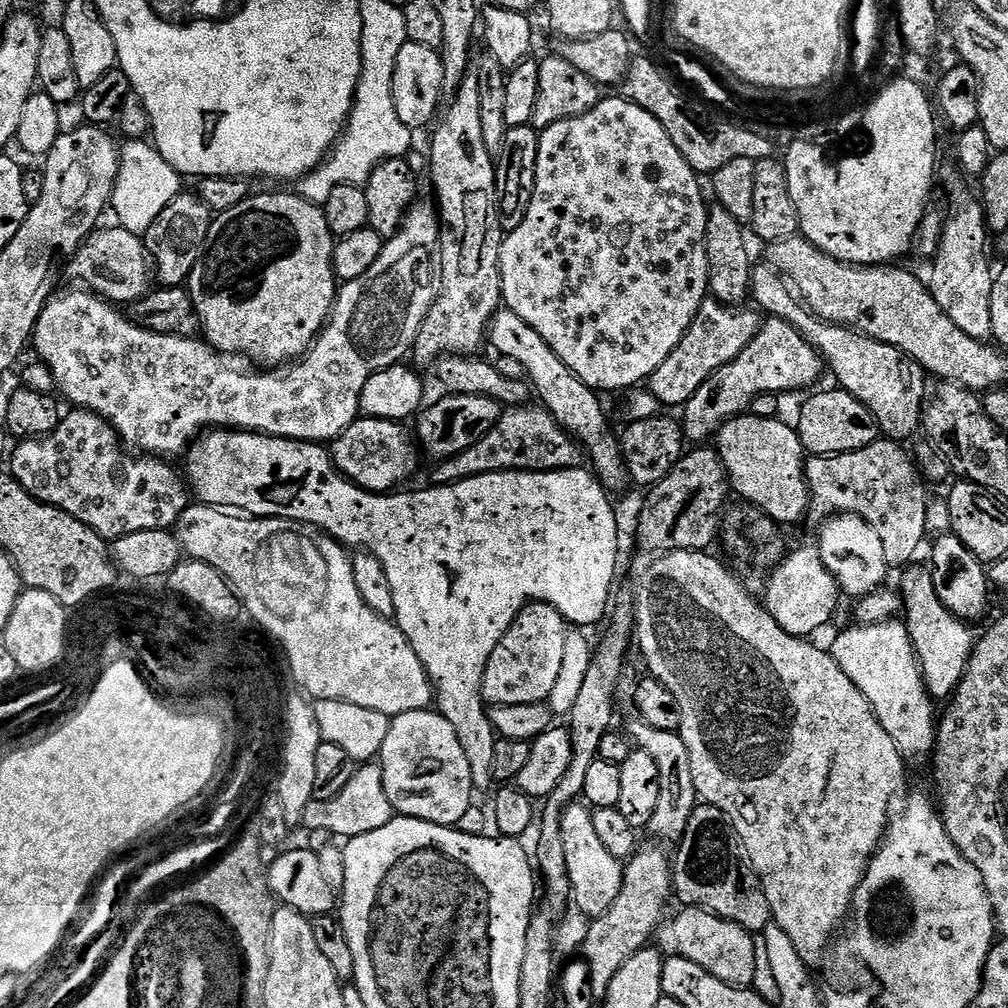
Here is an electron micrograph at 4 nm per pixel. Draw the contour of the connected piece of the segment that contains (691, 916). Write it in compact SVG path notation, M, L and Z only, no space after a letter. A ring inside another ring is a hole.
M681 907L679 911L672 920L675 955L696 962L702 970L706 970L706 974L714 974L714 978L730 986L752 988L756 980L756 956L758 960L758 944L752 941L755 940L753 933L701 908Z

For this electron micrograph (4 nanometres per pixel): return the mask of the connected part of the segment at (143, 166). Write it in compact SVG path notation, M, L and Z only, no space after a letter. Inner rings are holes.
M128 140L119 145L120 169L110 201L110 212L120 219L117 220L119 227L139 237L143 237L150 226L154 226L154 222L167 210L170 202L174 202L174 198L182 192L180 173L174 170L174 166L170 166L170 162L166 162L166 158L162 158L155 146L145 140Z

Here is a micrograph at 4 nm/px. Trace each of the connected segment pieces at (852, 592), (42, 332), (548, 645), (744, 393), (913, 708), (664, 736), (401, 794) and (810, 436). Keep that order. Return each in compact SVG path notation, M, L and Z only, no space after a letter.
M837 514L823 521L818 551L826 570L836 580L836 587L845 597L869 596L885 583L890 575L884 543L862 518Z
M417 202L409 208L408 215L404 217L404 222L400 225L400 228L394 235L385 239L384 249L378 258L378 262L374 262L374 266L370 266L370 270L366 270L366 274L362 274L362 278L347 281L337 291L336 304L332 307L332 315L328 317L327 324L325 324L320 335L316 337L316 343L299 360L289 363L287 366L280 366L275 370L255 372L254 369L247 368L244 365L247 363L243 359L237 358L232 354L218 352L203 339L184 340L181 336L154 334L132 323L119 307L109 304L107 300L97 296L91 290L76 290L80 292L64 293L61 291L59 294L53 295L48 303L45 304L42 314L38 318L36 330L32 333L31 343L34 345L34 348L36 344L36 352L40 355L37 356L39 363L48 369L48 375L52 377L58 392L60 388L61 393L59 392L59 395L61 397L64 395L72 403L72 406L75 406L77 409L94 412L96 415L101 416L102 419L107 420L116 429L121 441L129 449L137 448L132 450L140 454L151 454L157 458L170 458L168 456L176 456L181 451L181 455L191 445L192 441L197 439L205 430L261 432L263 436L277 436L287 440L306 440L309 442L331 442L337 440L361 415L360 399L362 398L362 390L366 386L366 382L370 382L370 378L374 378L374 374L401 363L405 359L403 356L407 352L409 355L415 349L416 339L420 333L422 322L432 308L432 301L436 298L438 291L437 256L440 240L440 218L437 209L431 203L428 204Z
M529 602L514 618L506 634L494 646L490 662L482 678L485 705L526 706L543 704L562 670L562 649L566 646L570 628L557 608L549 604Z
M765 319L761 323L758 334L742 350L742 354L738 354L738 358L734 358L734 362L726 362L726 366L714 370L714 374L710 374L710 378L706 378L706 382L702 382L702 386L698 386L695 394L682 406L682 412L684 412L682 427L685 441L696 446L711 441L726 421L731 420L734 416L747 413L751 409L755 396L761 396L764 392L781 394L780 392L792 392L795 388L808 388L819 378L820 371L822 373L825 371L825 368L826 365L821 360L820 354L802 339L796 328L790 326L790 322Z
M895 619L851 627L830 645L832 656L846 678L862 690L873 714L882 722L882 730L894 738L900 753L906 758L927 757L936 747L938 720L935 715L932 717L934 700L924 685L924 674L908 636L907 623Z
M639 718L633 720L633 724L626 728L627 735L639 751L650 754L658 765L658 806L654 806L654 818L650 818L647 831L653 832L660 840L679 841L698 803L694 778L690 775L690 754L686 754L686 742L682 742L679 732L654 730L654 726Z
M423 708L391 717L378 763L386 786L386 798L390 798L393 813L449 826L459 825L459 820L467 814L468 807L472 804L472 792L474 793L470 762L466 762L462 742L458 742L458 734L454 734L454 726L450 726L450 722L446 722L439 711Z
M843 390L820 392L800 408L800 421L794 427L800 434L805 453L814 456L837 456L870 446L878 439L876 420L850 393Z

